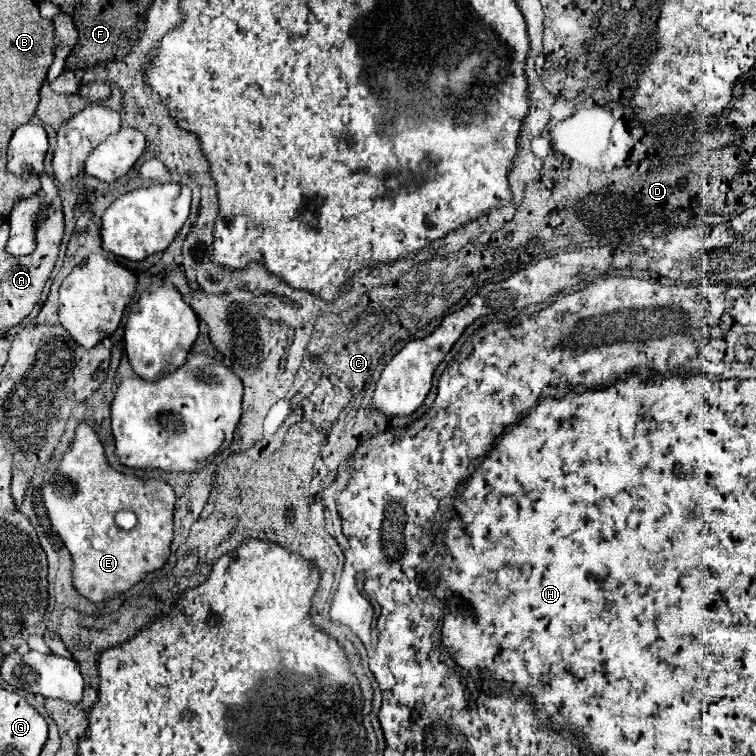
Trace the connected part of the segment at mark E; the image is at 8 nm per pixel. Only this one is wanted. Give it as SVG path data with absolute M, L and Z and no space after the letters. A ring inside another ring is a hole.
M80 422L76 428L76 438L64 454L58 468L48 470L42 486L44 504L48 508L50 522L74 560L74 586L76 590L92 600L112 600L122 592L128 592L134 584L146 578L146 574L160 570L170 556L172 542L172 512L174 512L174 490L162 480L142 480L136 476L116 472L104 456L104 448L96 432Z

